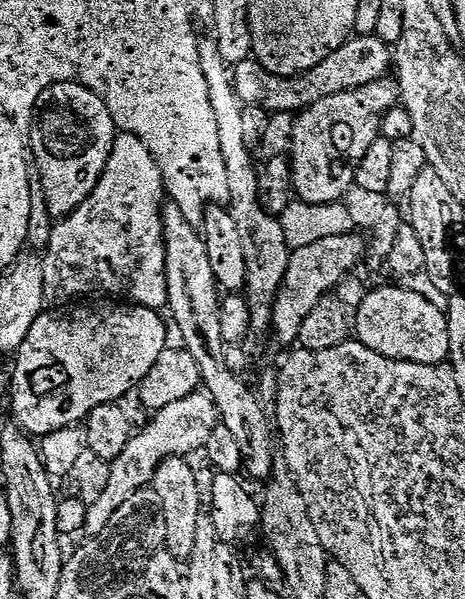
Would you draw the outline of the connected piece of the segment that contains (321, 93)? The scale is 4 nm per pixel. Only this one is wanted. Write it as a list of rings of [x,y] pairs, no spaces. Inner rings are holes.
[[[363,35],[350,37],[349,41],[327,60],[323,60],[315,68],[311,68],[305,74],[297,74],[294,78],[280,78],[272,74],[256,57],[243,60],[243,64],[232,67],[233,90],[240,105],[254,106],[257,110],[269,110],[270,115],[277,113],[291,113],[296,115],[319,100],[327,100],[336,94],[342,94],[348,90],[358,90],[375,80],[386,77],[391,70],[391,46],[384,42],[380,36]]]

